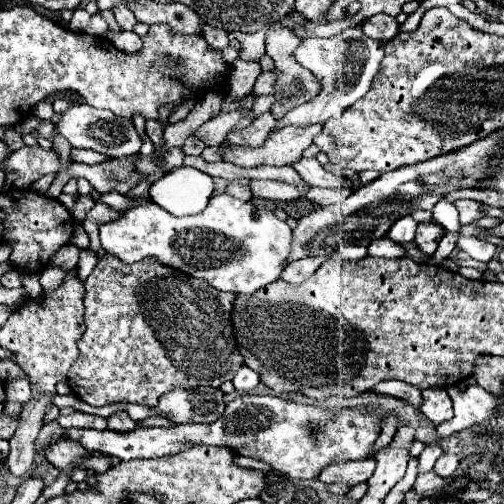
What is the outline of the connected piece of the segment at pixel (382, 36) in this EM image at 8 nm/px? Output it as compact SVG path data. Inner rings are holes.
M375 15L363 23L363 33L379 41L389 41L399 33L399 23L395 21L395 17Z

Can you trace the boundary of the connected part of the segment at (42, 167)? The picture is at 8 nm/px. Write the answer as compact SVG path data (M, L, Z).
M41 145L35 147L21 147L5 157L5 173L17 173L15 187L29 189L37 179L49 173L57 173L61 169L61 159L55 149L43 149Z

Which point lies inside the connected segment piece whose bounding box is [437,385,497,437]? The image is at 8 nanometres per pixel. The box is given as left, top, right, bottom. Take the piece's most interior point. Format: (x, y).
(471, 406)

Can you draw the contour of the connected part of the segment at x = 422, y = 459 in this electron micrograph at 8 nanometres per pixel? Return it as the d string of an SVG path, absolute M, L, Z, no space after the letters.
M429 443L429 445L425 447L425 451L419 455L419 471L429 471L429 469L433 469L435 461L437 461L441 455L443 455L441 447Z

